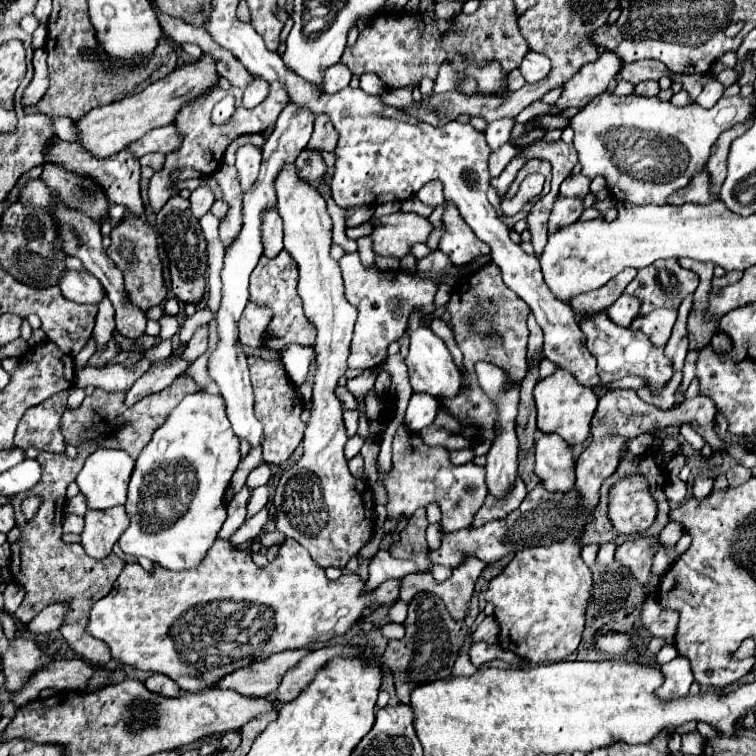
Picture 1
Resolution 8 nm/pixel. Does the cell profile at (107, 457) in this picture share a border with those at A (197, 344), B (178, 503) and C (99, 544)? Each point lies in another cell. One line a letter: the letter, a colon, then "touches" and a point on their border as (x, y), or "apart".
A: apart
B: touches (129, 481)
C: touches (106, 509)

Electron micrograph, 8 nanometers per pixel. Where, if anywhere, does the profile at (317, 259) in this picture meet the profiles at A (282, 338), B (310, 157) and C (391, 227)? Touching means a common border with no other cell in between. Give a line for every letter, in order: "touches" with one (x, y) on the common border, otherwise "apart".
A: touches (300, 296)
B: touches (299, 175)
C: apart

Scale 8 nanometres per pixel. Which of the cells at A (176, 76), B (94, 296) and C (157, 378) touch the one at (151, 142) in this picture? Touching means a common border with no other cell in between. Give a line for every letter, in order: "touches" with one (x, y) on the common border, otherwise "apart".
A: touches (146, 132)
B: apart
C: apart

